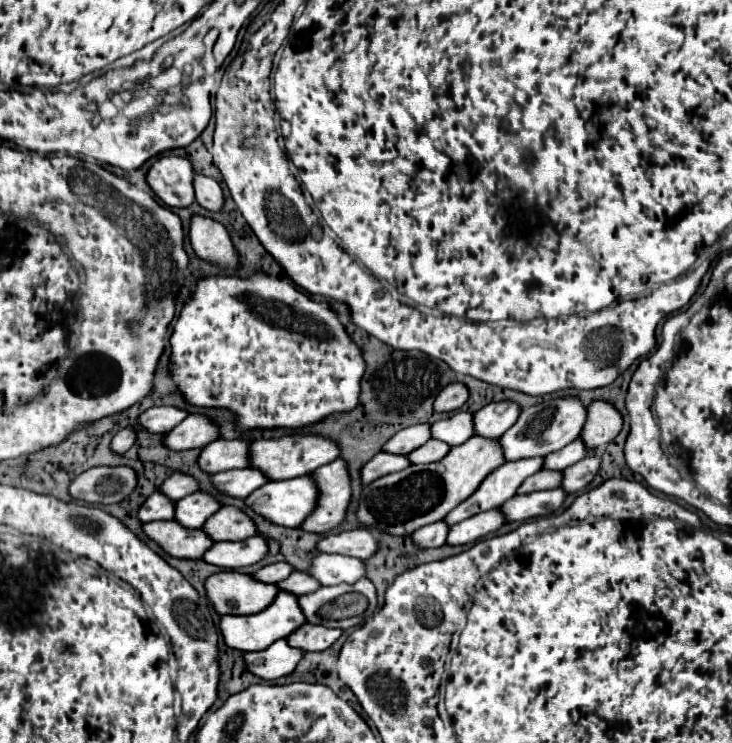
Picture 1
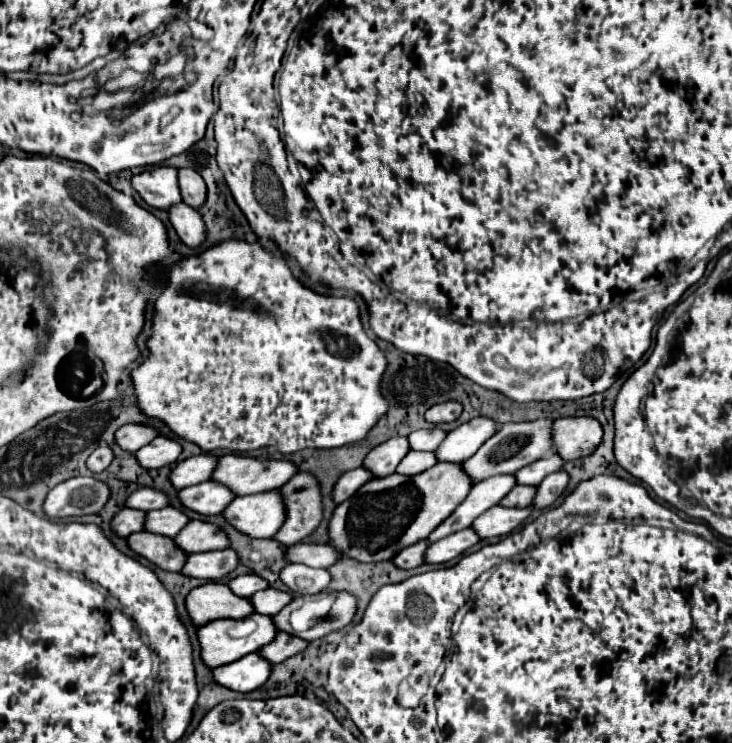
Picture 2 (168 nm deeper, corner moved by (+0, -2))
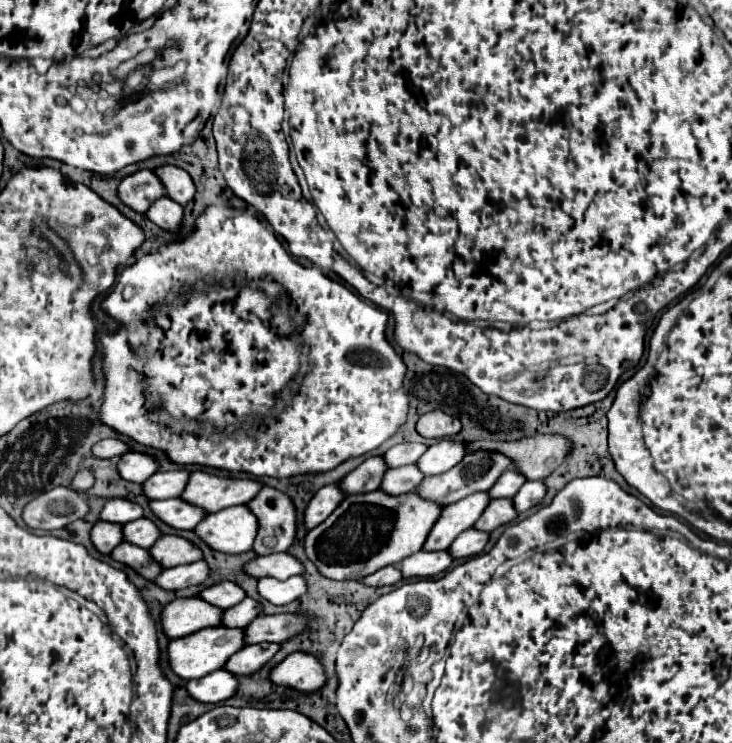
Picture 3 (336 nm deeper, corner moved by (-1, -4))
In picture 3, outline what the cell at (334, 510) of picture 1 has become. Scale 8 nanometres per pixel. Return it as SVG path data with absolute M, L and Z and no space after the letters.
M263 487L259 495L255 495L255 499L251 499L247 507L259 519L259 531L255 535L255 543L251 551L255 551L257 555L271 555L271 553L287 551L295 539L295 507L291 499L285 493L275 491L273 487Z

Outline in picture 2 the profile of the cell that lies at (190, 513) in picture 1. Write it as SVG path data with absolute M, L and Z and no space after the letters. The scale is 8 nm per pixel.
M164 507L164 509L156 509L150 511L146 515L146 525L144 529L150 533L160 533L166 537L176 537L182 531L182 525L186 525L190 519L186 517L186 513L182 509L176 507Z

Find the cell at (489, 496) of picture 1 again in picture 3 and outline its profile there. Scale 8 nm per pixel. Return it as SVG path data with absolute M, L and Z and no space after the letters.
M477 493L477 495L469 495L469 497L461 499L459 503L445 507L441 511L435 527L431 527L431 533L429 533L423 549L427 549L427 551L447 549L459 533L469 529L481 517L481 513L485 511L487 505L489 505L489 495Z

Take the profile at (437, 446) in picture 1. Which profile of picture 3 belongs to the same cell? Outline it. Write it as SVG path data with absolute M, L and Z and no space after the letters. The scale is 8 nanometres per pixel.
M405 465L397 469L387 469L379 491L387 491L387 495L403 495L411 493L423 479L423 473L415 465Z

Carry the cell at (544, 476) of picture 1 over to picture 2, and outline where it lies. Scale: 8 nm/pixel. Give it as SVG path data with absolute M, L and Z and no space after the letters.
M516 485L516 487L502 499L500 505L506 505L506 507L526 507L526 505L532 503L536 489L538 489L538 487L534 487L534 485Z

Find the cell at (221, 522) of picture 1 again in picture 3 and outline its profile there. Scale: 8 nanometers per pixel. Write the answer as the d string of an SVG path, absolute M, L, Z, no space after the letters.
M177 535L159 537L157 543L149 549L149 555L163 569L185 565L185 563L195 563L201 559L201 551L193 543L189 543L187 539L177 537Z

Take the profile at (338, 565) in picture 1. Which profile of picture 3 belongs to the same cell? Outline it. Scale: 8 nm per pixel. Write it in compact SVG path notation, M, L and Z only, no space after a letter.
M301 575L291 577L287 581L277 581L277 579L265 577L265 579L259 579L259 583L257 583L257 593L273 605L287 605L287 603L295 601L297 597L301 597L305 591L307 591L307 587L305 587L305 579Z

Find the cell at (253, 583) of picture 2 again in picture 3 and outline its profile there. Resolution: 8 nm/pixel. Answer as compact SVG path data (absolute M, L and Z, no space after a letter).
M221 581L221 583L215 583L215 585L207 587L207 589L203 589L199 593L199 599L207 601L207 603L219 607L219 609L227 609L227 607L233 607L239 601L243 601L245 591L239 585L231 583L231 581Z

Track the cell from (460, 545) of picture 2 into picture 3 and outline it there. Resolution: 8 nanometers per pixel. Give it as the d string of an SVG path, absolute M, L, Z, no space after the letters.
M419 551L415 555L409 555L407 559L403 559L403 563L399 563L399 571L403 575L403 579L409 577L435 577L441 571L445 571L451 565L451 555L447 551Z

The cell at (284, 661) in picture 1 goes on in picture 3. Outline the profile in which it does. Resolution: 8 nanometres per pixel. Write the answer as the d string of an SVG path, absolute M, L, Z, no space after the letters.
M219 669L201 679L187 681L185 689L187 689L189 697L199 703L221 703L235 693L237 685L239 683L237 683L235 675L227 675L227 671Z

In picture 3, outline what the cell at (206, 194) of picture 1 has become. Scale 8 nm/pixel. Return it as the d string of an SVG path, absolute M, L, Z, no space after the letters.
M161 165L161 167L153 169L153 173L163 183L163 189L165 189L169 199L177 201L179 205L187 205L193 199L195 185L193 185L187 171L173 167L173 165Z

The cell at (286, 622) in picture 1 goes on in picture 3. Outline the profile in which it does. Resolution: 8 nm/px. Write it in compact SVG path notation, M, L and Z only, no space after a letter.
M209 627L197 633L191 633L181 639L173 639L167 647L167 661L171 671L181 679L199 679L221 669L227 659L243 649L243 629L227 629L227 627Z

